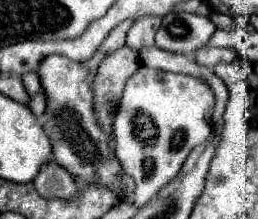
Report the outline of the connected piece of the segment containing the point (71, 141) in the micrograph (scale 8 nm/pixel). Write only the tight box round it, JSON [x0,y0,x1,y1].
[37,19,135,199]

